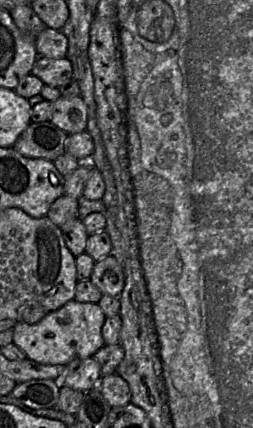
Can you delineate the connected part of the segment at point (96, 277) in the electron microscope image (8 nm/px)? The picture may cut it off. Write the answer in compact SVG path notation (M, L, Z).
M111 254L96 260L90 281L103 295L119 297L124 288L123 265Z

